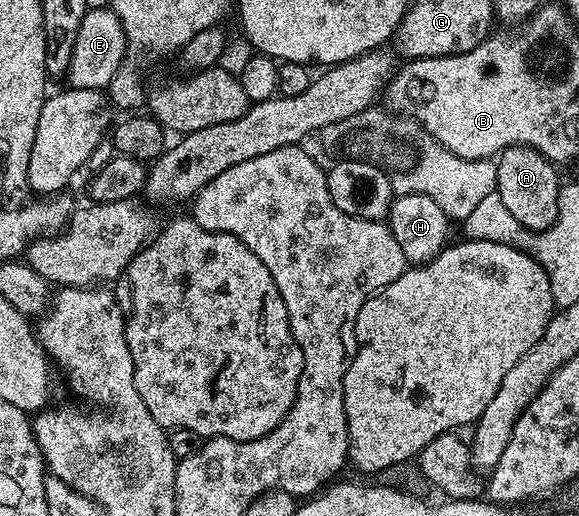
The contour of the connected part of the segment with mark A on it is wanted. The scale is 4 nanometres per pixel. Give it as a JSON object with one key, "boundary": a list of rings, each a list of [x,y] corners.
{"boundary":[[[529,146],[507,148],[500,152],[495,160],[497,166],[497,182],[495,191],[501,194],[501,202],[509,209],[509,214],[519,220],[523,228],[531,232],[544,232],[557,218],[557,198],[561,187],[561,179],[556,165],[547,160],[537,150]]]}

